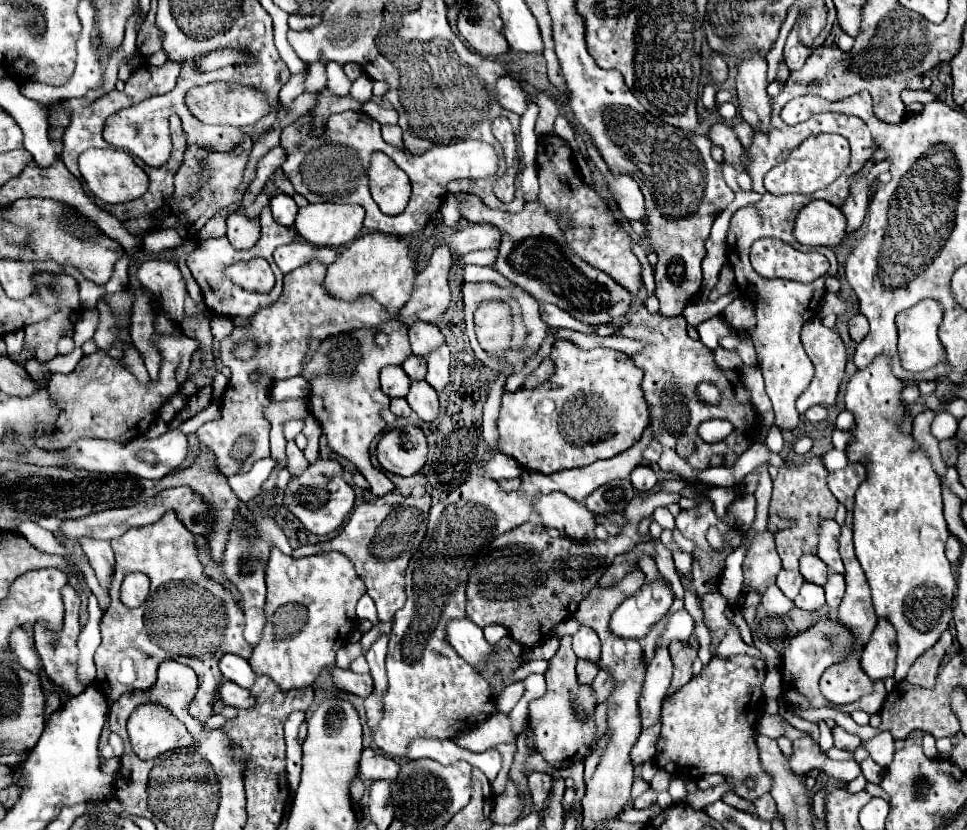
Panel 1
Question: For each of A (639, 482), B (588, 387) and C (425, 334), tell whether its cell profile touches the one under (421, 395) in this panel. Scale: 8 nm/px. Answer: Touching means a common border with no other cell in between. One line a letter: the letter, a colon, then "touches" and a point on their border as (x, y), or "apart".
A: apart
B: apart
C: apart

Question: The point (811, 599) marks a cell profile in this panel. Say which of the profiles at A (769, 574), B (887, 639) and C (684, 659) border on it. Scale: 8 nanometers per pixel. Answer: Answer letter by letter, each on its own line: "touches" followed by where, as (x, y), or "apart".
A: apart
B: apart
C: apart

